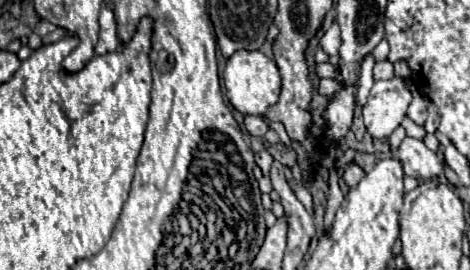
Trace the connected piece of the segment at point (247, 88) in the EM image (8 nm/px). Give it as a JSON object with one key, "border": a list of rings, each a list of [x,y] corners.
{"border":[[[235,52],[223,72],[227,98],[235,110],[243,116],[261,116],[267,118],[267,110],[277,104],[281,92],[281,76],[277,64],[267,58],[263,52]]]}

